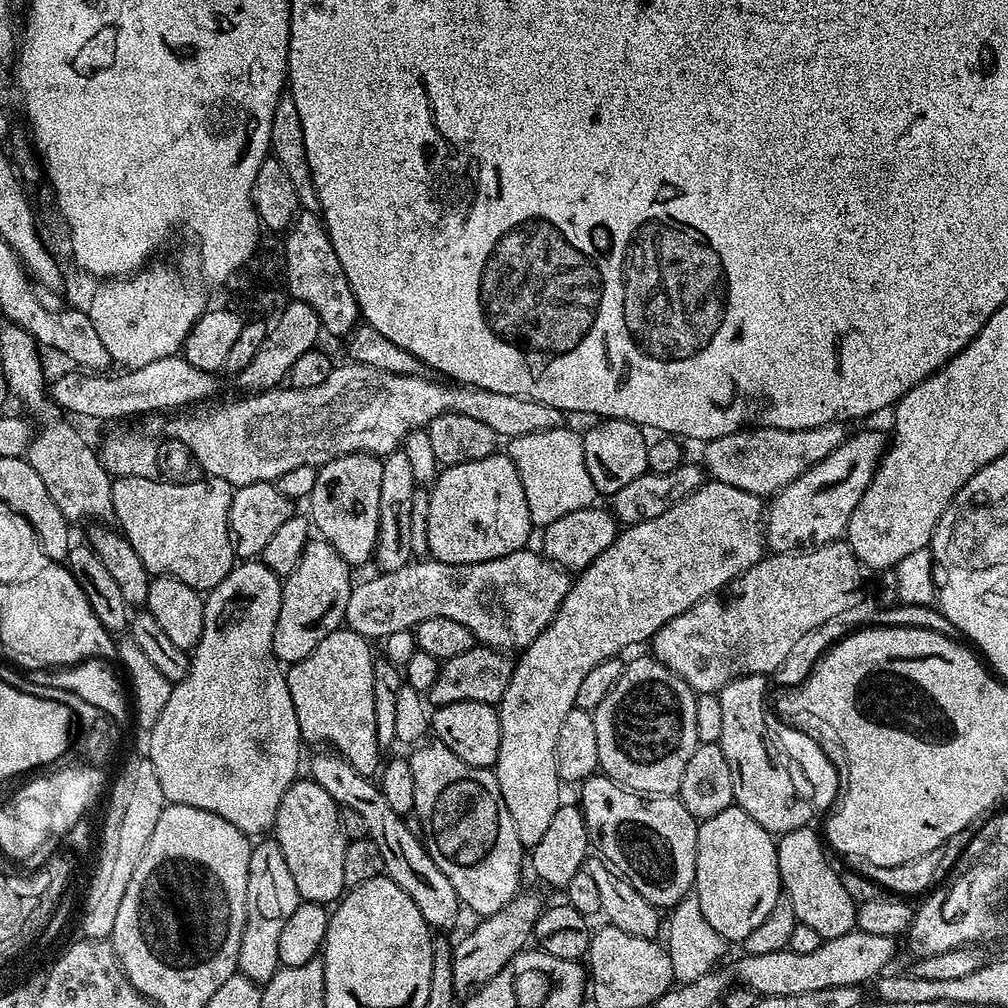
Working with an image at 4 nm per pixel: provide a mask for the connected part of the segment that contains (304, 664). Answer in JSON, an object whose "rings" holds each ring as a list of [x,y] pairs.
{"rings":[[[341,626],[335,628],[306,658],[291,665],[287,669],[288,689],[290,690],[290,702],[294,702],[298,714],[298,726],[300,735],[305,741],[316,746],[327,746],[337,756],[342,757],[358,774],[369,778],[377,775],[381,767],[382,749],[378,744],[378,735],[375,730],[374,714],[374,653],[373,645],[367,636],[358,634],[353,628]]]}

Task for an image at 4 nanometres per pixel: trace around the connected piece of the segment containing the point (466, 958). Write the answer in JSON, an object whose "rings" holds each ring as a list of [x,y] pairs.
{"rings":[[[517,892],[505,908],[498,910],[493,916],[483,917],[473,932],[468,932],[460,941],[455,941],[452,949],[453,990],[457,997],[473,996],[479,988],[486,986],[486,982],[490,982],[490,978],[494,978],[494,974],[498,974],[498,970],[502,970],[502,966],[506,966],[506,962],[510,962],[510,958],[525,951],[527,944],[524,943],[528,939],[533,939],[538,907],[526,892]]]}

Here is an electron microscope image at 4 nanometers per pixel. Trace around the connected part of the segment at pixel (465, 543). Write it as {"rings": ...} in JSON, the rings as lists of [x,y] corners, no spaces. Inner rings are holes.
{"rings":[[[493,454],[478,458],[478,462],[449,464],[437,475],[428,494],[426,538],[428,556],[447,564],[477,564],[514,554],[525,547],[528,535],[534,531],[530,510],[526,506],[526,494],[522,490],[522,478],[507,454]]]}

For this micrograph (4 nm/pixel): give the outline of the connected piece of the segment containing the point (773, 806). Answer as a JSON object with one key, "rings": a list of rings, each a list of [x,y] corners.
{"rings":[[[760,674],[737,676],[725,688],[720,689],[718,695],[722,702],[722,734],[719,745],[730,766],[735,807],[746,810],[746,814],[750,814],[750,818],[754,818],[762,830],[779,838],[788,832],[809,827],[813,823],[814,811],[795,793],[786,765],[772,761],[774,756],[770,751],[766,728],[768,712],[764,707],[768,684],[764,680],[767,679]]]}

